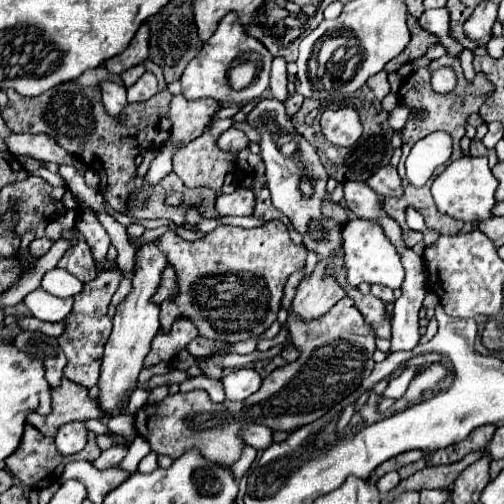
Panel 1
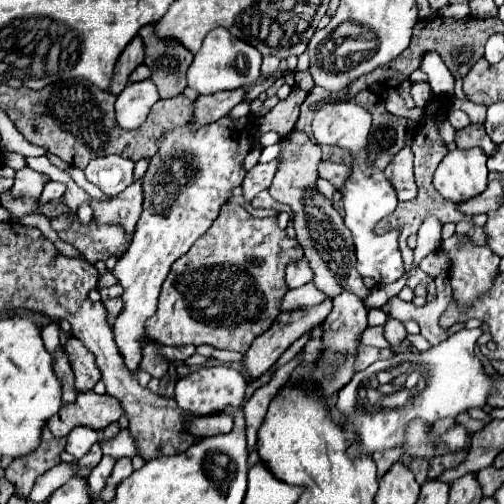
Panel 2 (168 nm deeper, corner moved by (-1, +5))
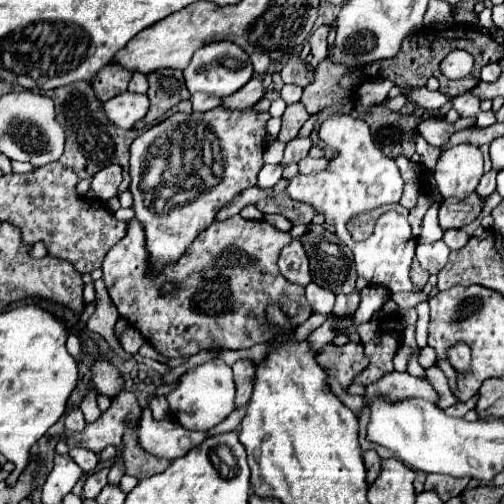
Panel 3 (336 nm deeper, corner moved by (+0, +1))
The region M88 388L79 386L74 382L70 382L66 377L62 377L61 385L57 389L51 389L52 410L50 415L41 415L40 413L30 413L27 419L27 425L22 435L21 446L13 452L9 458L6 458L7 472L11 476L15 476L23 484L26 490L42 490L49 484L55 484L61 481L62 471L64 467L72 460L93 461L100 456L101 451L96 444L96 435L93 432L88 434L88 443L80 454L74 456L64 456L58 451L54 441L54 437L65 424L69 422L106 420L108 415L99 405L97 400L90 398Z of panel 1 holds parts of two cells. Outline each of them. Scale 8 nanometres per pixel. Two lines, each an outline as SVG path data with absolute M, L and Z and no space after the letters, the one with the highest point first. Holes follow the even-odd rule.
M62 377L60 387L51 389L51 414L30 413L27 425L34 426L45 436L56 437L58 430L69 422L106 420L108 415L97 400L90 398L88 390Z
M26 425L24 434L22 435L21 446L13 452L9 458L6 458L7 472L10 472L11 476L15 476L23 484L26 490L42 490L49 484L55 484L61 481L62 471L64 467L72 460L86 460L93 461L100 456L101 451L96 444L96 435L93 432L88 434L88 443L80 454L73 454L74 456L64 456L58 451L54 441L54 437L45 436L34 426Z

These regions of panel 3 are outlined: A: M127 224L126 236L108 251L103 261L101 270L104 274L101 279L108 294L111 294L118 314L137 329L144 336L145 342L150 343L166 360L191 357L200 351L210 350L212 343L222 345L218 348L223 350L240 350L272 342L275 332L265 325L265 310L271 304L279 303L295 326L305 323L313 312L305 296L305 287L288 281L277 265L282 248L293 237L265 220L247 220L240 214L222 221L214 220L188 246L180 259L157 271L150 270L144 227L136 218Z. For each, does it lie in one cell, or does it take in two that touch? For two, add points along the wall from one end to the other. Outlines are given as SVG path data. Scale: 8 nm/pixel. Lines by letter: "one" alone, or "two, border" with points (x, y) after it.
A: one

